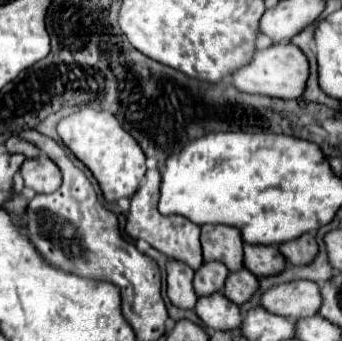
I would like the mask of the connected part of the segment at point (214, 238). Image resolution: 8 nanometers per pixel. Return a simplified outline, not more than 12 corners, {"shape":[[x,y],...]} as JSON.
{"shape":[[202,225],[204,261],[240,271],[236,227]]}

